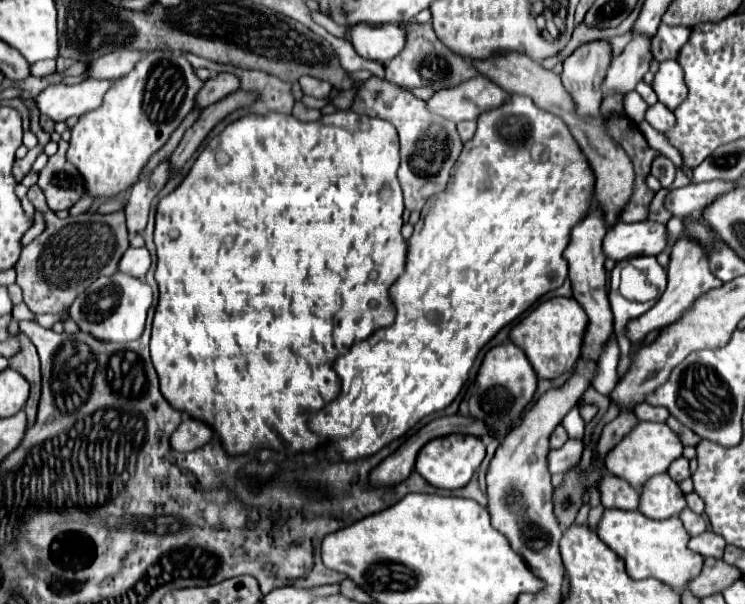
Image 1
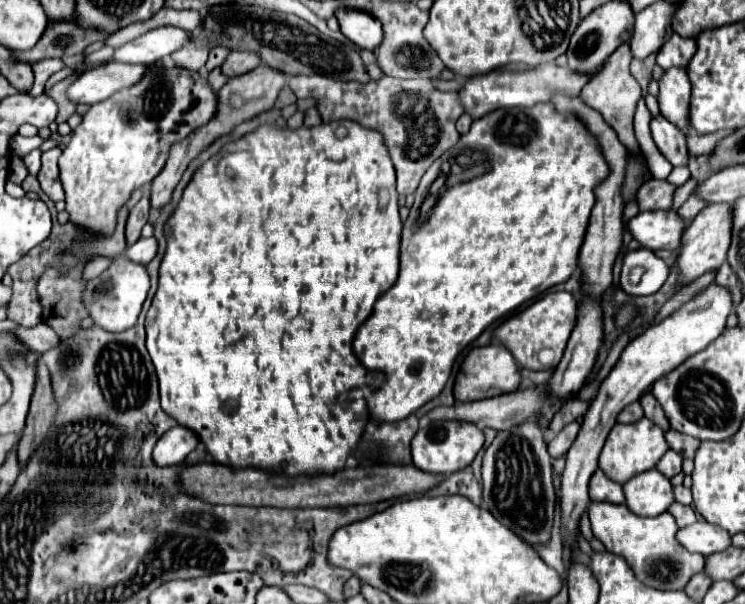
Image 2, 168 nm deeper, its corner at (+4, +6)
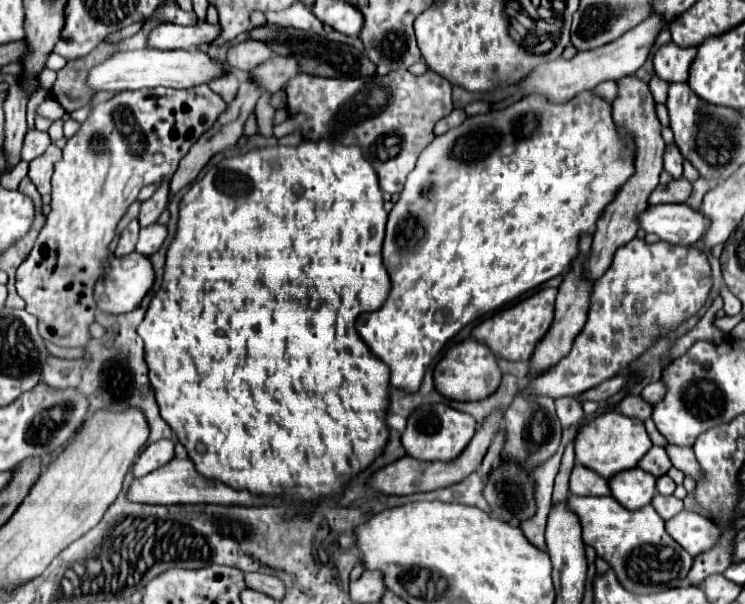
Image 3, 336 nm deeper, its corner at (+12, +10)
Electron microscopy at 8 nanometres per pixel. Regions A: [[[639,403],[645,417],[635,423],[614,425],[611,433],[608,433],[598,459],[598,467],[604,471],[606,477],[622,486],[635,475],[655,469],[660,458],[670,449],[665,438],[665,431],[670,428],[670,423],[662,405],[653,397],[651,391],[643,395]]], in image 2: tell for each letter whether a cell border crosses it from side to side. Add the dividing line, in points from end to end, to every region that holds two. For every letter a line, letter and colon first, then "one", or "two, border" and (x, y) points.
A: two, border (645, 415), (654, 422), (664, 431)

